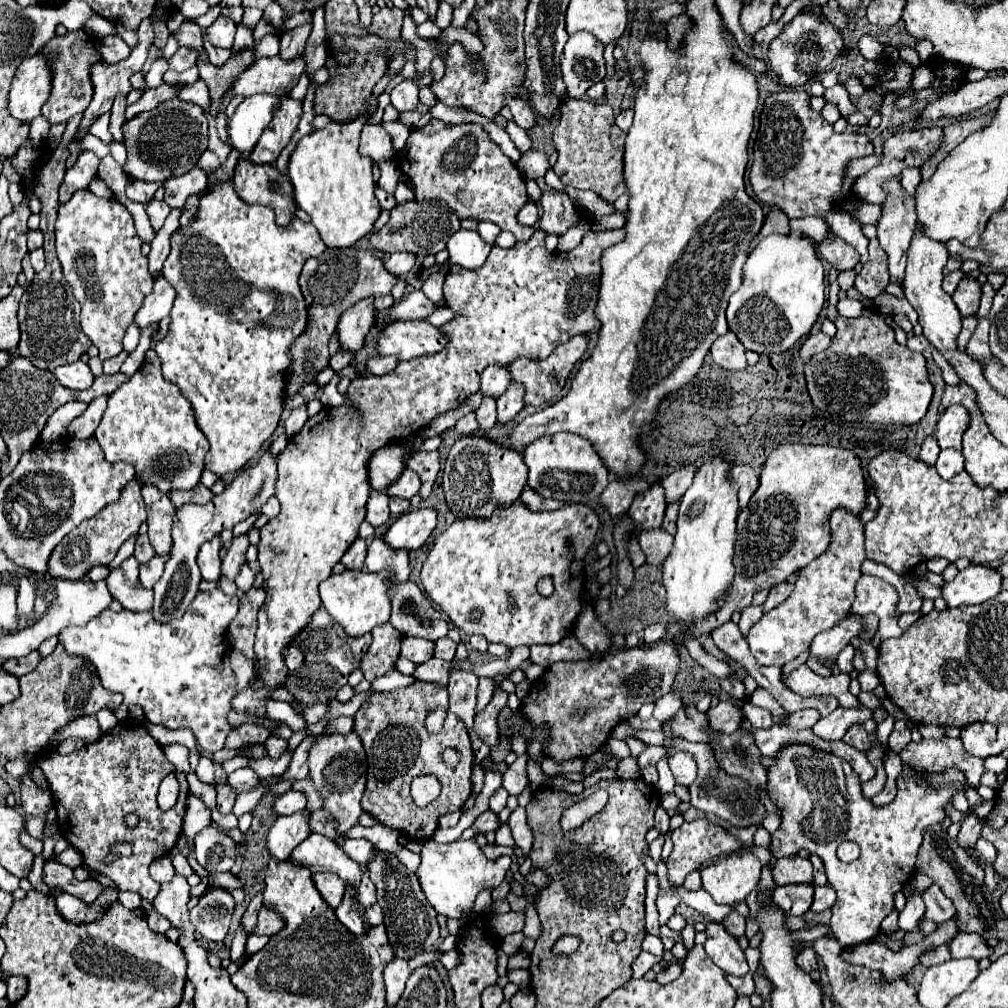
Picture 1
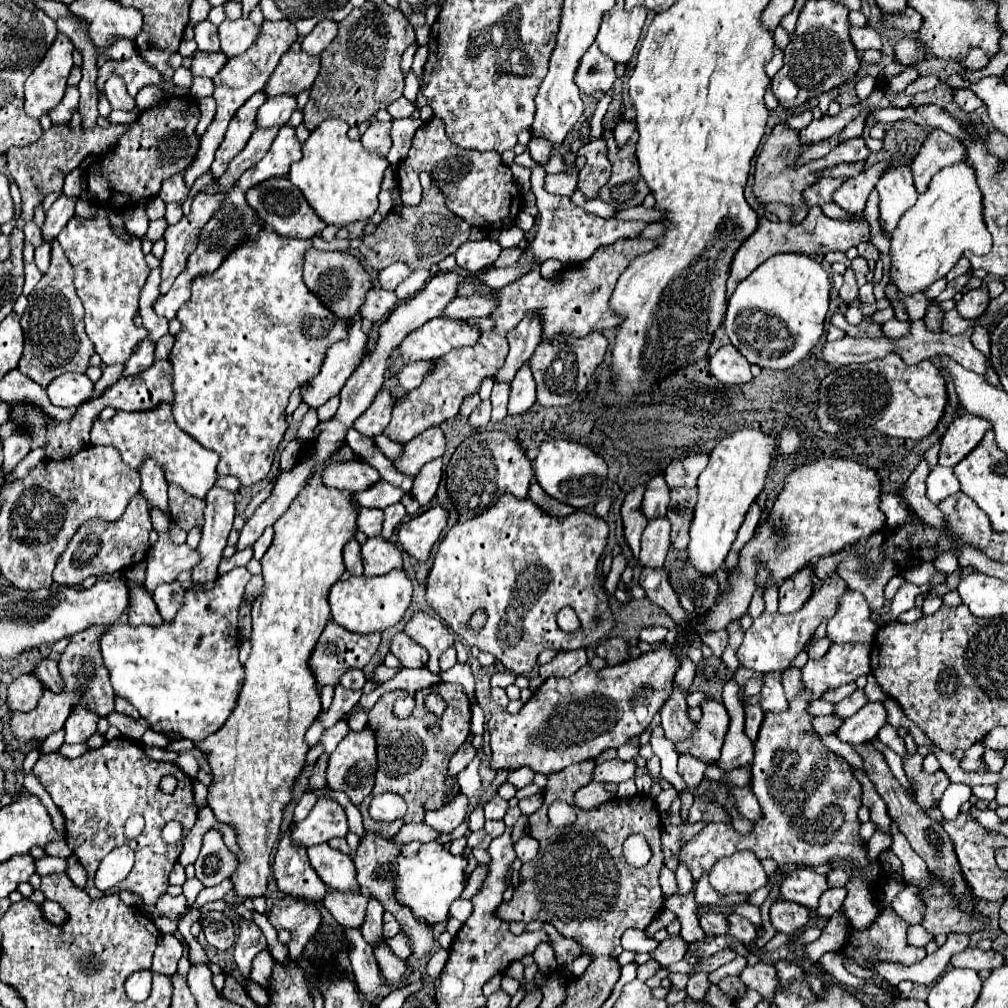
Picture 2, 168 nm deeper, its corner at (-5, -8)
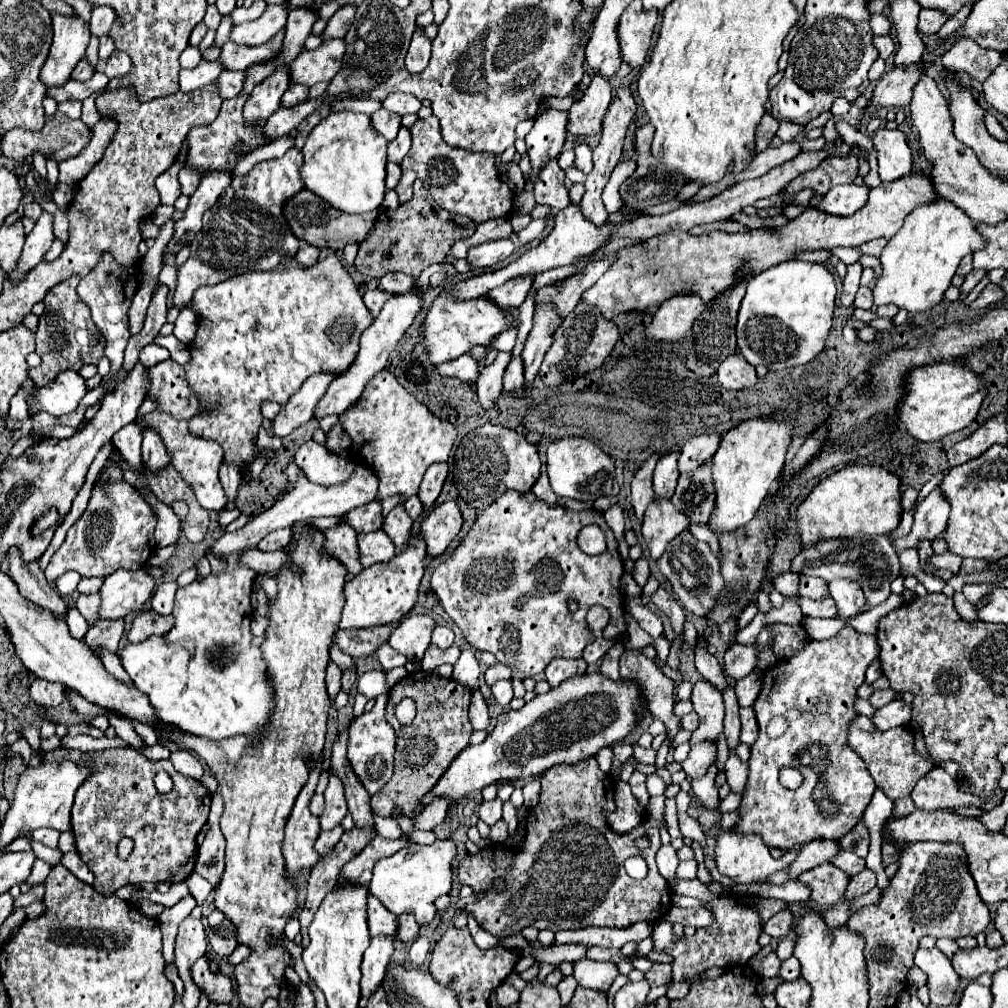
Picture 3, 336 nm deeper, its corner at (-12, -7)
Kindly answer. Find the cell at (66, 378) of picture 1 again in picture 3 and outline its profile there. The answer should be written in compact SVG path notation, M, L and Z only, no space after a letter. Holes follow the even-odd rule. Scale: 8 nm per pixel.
M62 371L50 385L38 389L38 405L30 407L30 415L36 415L38 409L54 417L74 411L80 399L86 395L86 379L76 371Z

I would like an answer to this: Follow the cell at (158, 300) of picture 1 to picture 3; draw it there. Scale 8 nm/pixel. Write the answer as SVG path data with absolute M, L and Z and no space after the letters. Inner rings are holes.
M294 147L278 159L258 163L248 175L232 179L218 203L204 213L204 225L190 243L190 257L178 269L176 309L182 309L202 285L214 285L238 273L274 269L284 253L298 251L298 239L282 219L282 205L304 187L298 173L302 161L302 151Z

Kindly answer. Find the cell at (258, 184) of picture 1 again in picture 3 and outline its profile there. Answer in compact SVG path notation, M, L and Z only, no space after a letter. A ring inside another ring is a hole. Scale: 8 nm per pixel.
M302 189L292 199L288 199L282 207L282 213L284 213L284 219L288 221L292 233L298 239L304 239L306 243L316 245L316 247L328 245L332 251L344 249L348 243L360 243L366 237L366 233L372 229L374 219L378 215L378 211L370 211L370 213L362 213L362 215L342 213L308 189Z

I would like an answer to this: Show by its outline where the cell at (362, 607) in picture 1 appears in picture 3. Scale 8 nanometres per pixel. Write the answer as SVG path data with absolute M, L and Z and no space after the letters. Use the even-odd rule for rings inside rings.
M412 541L412 545L404 553L396 555L388 563L376 563L364 569L352 581L348 581L344 587L346 605L342 609L340 629L374 627L402 621L416 603L418 585L424 575L424 559L426 559L424 541Z

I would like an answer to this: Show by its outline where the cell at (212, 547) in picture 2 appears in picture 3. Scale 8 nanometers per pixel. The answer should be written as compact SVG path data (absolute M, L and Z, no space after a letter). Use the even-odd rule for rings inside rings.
M222 463L222 469L220 469L220 483L222 483L222 487L224 487L224 491L226 491L226 497L228 497L226 509L232 509L232 507L234 507L240 481L242 481L242 471L234 469L234 465Z

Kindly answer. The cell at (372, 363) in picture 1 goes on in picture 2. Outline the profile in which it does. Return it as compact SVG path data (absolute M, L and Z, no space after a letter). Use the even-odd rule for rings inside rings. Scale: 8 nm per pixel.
M411 362L411 364L405 364L401 368L401 372L399 372L399 384L405 390L413 390L423 382L423 378L427 374L431 374L433 368L435 368L435 362Z

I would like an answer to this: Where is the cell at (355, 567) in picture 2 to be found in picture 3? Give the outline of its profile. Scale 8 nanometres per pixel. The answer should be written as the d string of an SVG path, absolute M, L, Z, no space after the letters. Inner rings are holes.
M342 523L334 529L326 529L324 533L326 533L326 553L330 553L338 561L342 561L350 573L358 575L364 567L358 559L356 531L348 523Z

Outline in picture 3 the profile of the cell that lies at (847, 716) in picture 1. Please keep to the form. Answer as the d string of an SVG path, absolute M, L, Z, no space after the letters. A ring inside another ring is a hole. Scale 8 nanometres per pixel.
M894 699L872 715L872 723L880 731L888 731L892 727L906 725L910 721L910 717L912 717L910 707L902 699Z

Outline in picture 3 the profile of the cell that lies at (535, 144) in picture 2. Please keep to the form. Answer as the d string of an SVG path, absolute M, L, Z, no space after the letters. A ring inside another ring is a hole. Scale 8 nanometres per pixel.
M550 159L550 163L540 169L538 181L534 185L534 197L536 203L550 205L552 211L564 209L570 203L568 189L564 185L564 171L558 167L558 159Z

